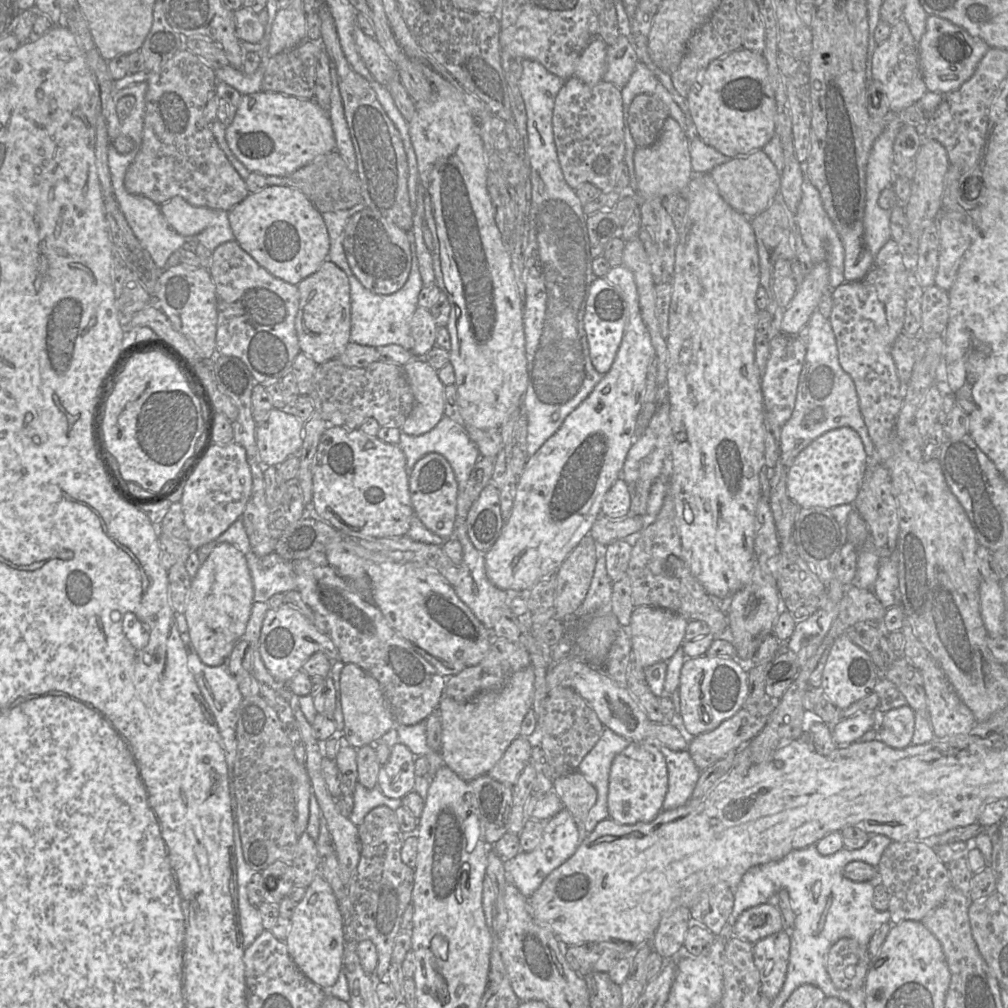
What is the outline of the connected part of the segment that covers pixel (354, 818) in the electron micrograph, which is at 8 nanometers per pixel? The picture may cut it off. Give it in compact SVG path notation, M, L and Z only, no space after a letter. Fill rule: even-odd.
M358 782L355 785L353 799L354 806L349 819L356 826L359 826L365 816L375 807L387 806L395 811L402 805L402 799L388 798L379 787L368 789Z

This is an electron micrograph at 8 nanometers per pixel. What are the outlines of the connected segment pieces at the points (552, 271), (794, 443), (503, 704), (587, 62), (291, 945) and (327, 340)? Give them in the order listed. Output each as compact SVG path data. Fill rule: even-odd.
M523 59L522 75L517 85L527 115L530 165L531 206L528 245L525 250L524 282L526 295L523 303L523 324L527 358L528 386L522 398L522 412L528 419L527 454L532 456L562 425L565 418L593 391L603 375L594 368L583 326L589 288L596 277L592 270L587 216L583 204L563 176L553 136L553 108L555 98L565 83L537 61Z
M815 310L808 326L810 342L806 346L799 376L795 407L781 430L780 461L787 469L790 468L797 455L816 438L841 427L850 427L859 434L867 457L870 457L875 453L875 446L860 412L855 384L839 363L836 338L830 320Z
M528 666L512 674L501 689L483 693L472 701L460 703L443 697L438 708L442 722L441 755L445 765L466 782L487 774L520 735L522 721L532 708L534 680L534 670Z
M599 36L592 39L577 61L574 77L591 86L602 81L606 69L606 48Z
M316 874L311 884L306 888L306 893L302 900L296 904L290 921L291 926L285 941L289 955L299 970L310 981L323 990L329 990L337 982L343 968L345 938L343 918L337 899L331 886L321 875Z
M326 259L316 272L297 285L299 308L295 328L300 351L318 365L337 359L350 342L350 285L345 272Z

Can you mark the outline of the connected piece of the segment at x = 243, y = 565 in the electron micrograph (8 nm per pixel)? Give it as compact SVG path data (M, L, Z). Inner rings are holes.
M230 543L218 544L192 578L184 613L191 642L204 664L226 665L233 646L243 638L253 603L253 582L245 556Z

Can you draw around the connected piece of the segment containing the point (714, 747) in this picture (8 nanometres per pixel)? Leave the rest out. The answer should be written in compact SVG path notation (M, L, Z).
M764 695L762 700L755 706L741 708L731 718L723 721L714 730L701 733L689 742L687 751L700 771L713 765L715 762L725 757L729 752L739 749L753 738L755 738L765 727L769 716L778 705L779 699Z

